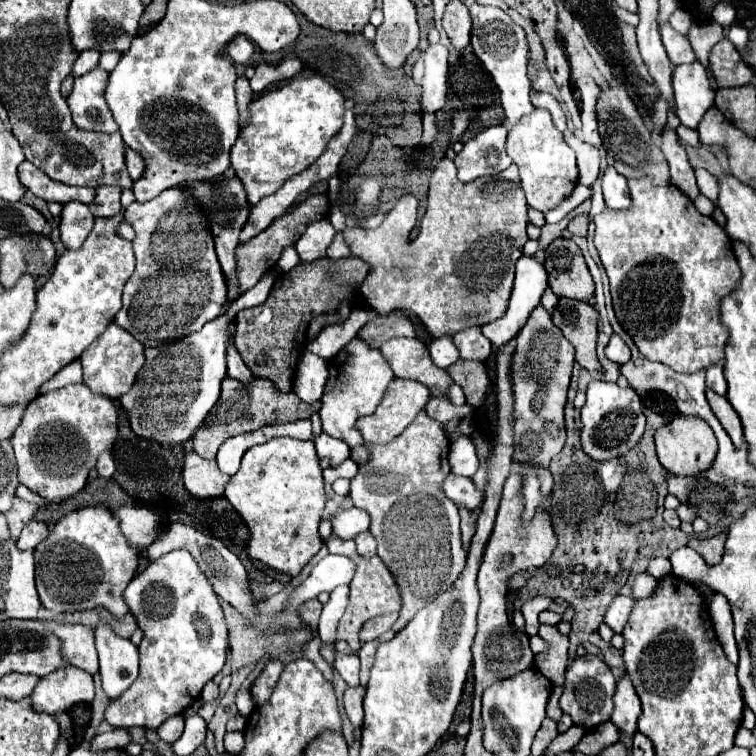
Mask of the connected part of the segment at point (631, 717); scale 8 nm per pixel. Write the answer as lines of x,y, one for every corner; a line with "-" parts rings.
625,675
617,681
617,691
613,695
615,711
611,715
611,723
619,729
621,735
633,737
637,733
637,719
641,715
641,701
631,685
631,679

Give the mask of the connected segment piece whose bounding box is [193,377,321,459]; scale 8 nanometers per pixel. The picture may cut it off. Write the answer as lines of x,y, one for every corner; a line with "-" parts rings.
233,377
223,379
223,389
221,397
215,403
213,411
209,411
203,427
195,431
193,435
193,449
203,455
205,459
215,459
217,449
227,437
257,431
263,425
275,425
275,423
289,423
297,419
309,419
313,413
321,409
321,401
315,403
303,403
293,391
291,393
281,393
269,379
253,377
249,383
237,381

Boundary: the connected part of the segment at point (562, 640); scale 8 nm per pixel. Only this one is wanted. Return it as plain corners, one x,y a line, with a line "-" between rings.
539,625
539,637
547,643
547,651
535,655
535,667
553,685
563,685
563,671
567,667
569,639
565,635
559,635
555,625

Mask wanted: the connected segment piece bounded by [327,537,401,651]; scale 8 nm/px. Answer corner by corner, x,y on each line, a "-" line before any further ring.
331,537
327,541
329,553
337,553
337,555
347,555
351,559
355,559
355,577
351,581
351,593
349,593
349,605
345,609
345,615
341,617
339,625
337,625
337,635
335,639
343,639
351,645
353,651
357,651
361,647
359,643
359,627
377,615
385,615
385,613
393,613
401,609
401,597
399,597
399,589
393,581
393,575
389,573
389,569
383,565
383,561
379,557
371,557
371,559
363,559
361,555
357,555
355,551
355,543
353,541
341,541
337,537

